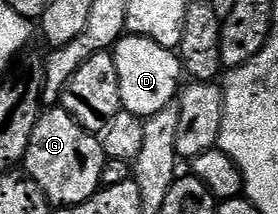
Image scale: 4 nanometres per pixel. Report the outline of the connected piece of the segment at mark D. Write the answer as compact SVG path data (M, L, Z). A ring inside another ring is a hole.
M123 35L114 44L112 52L120 83L120 99L125 112L145 119L156 115L156 111L171 104L179 96L184 72L179 54L175 50L160 47L160 43L152 43L152 39L147 37Z

